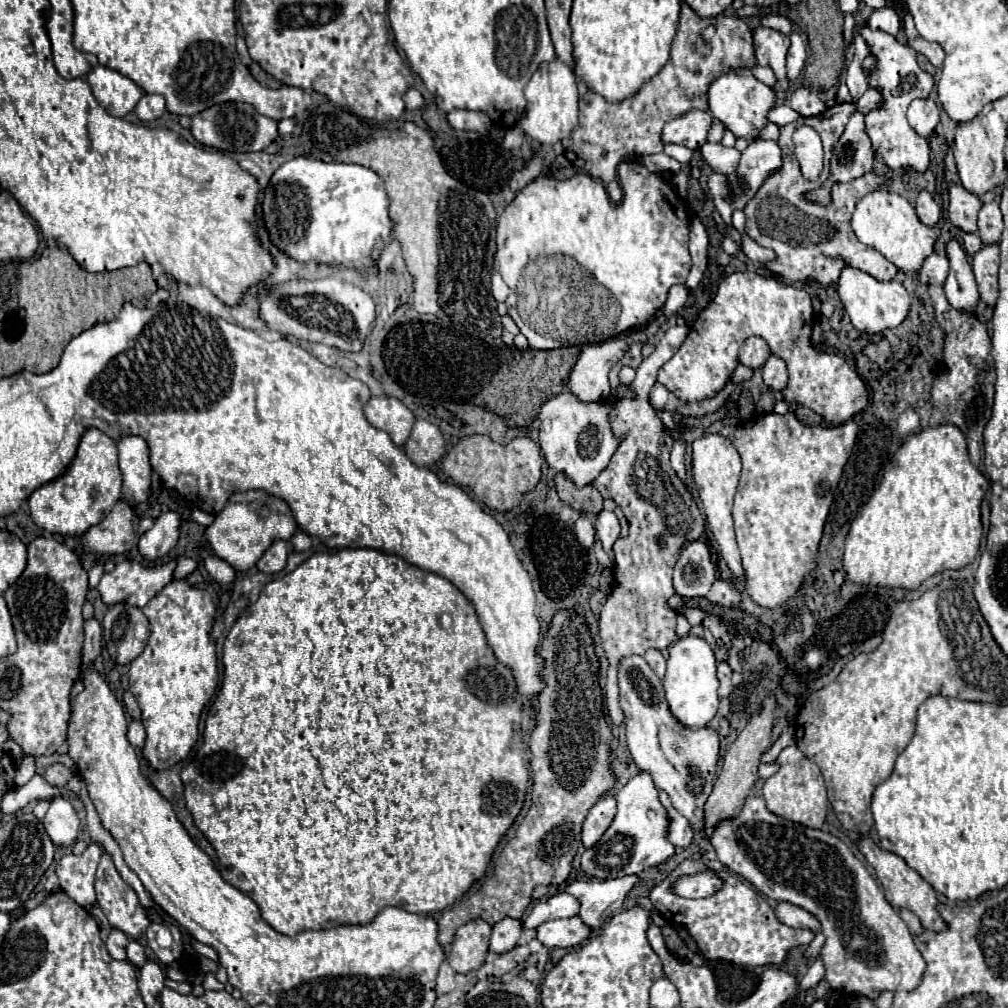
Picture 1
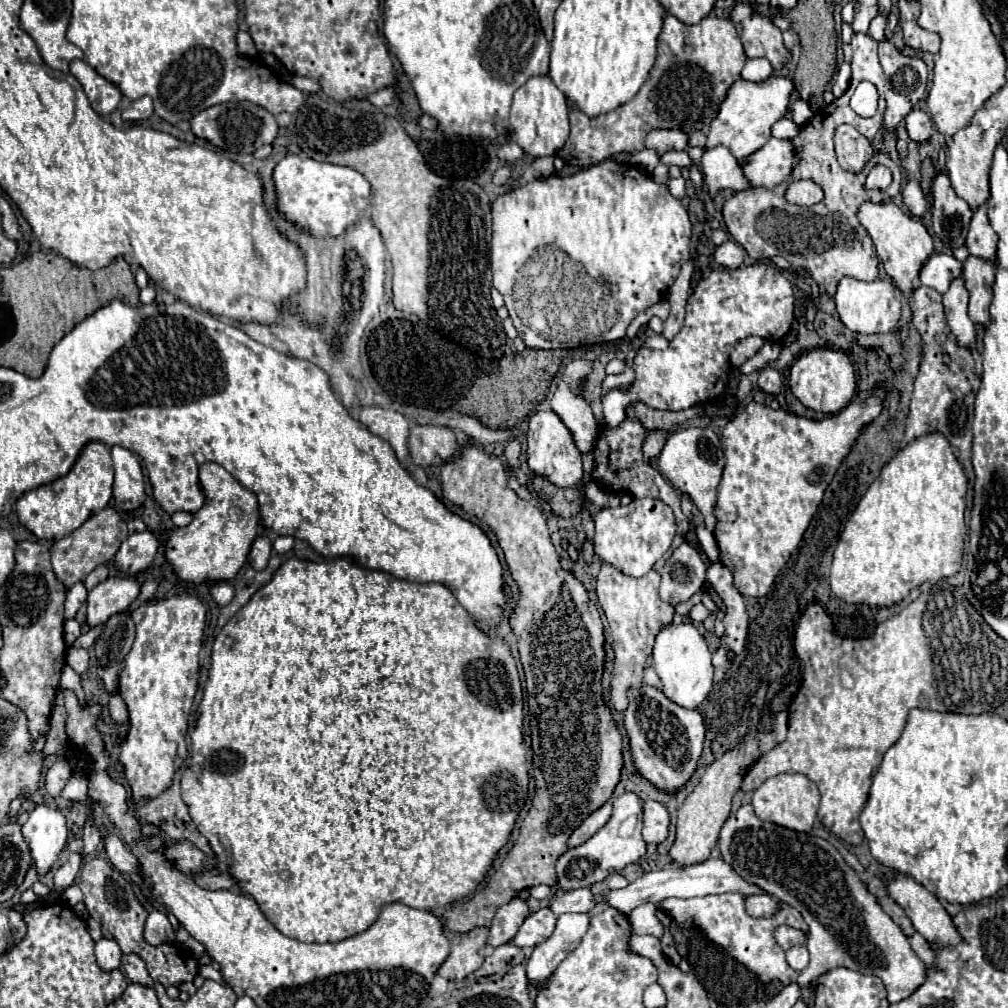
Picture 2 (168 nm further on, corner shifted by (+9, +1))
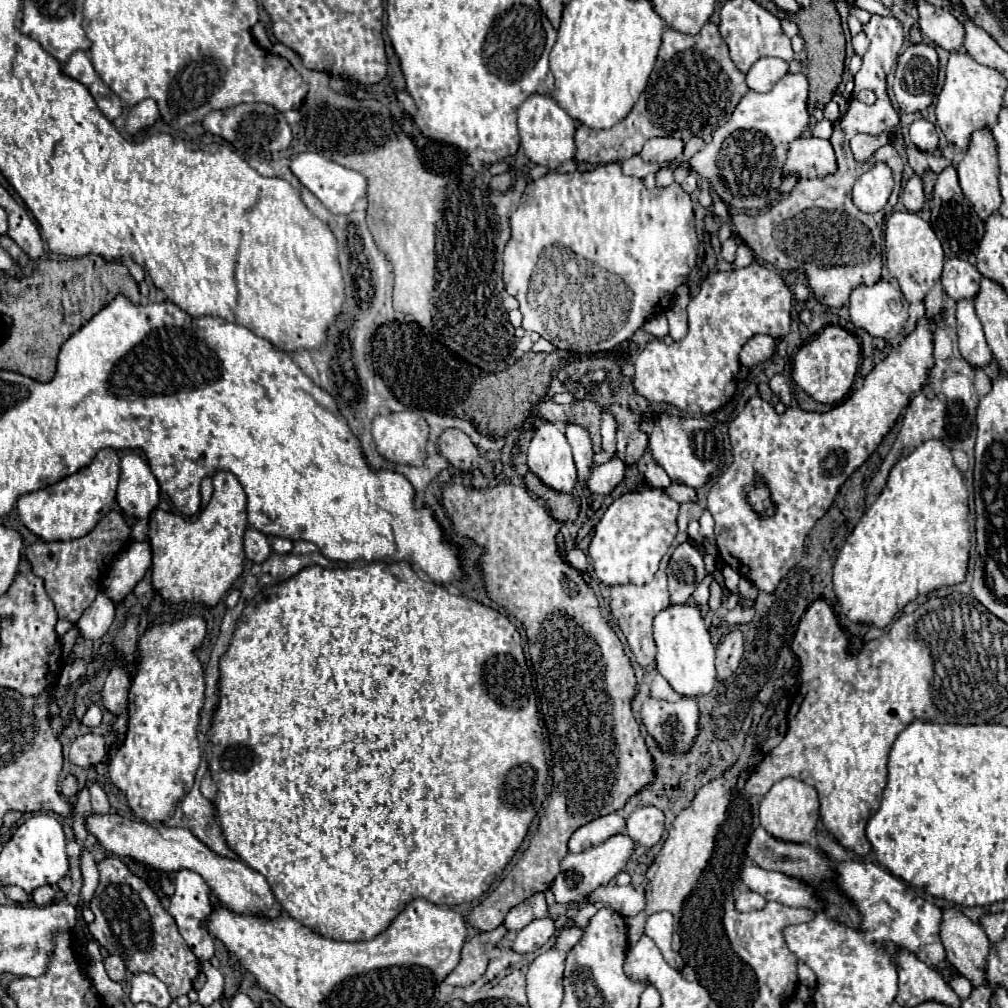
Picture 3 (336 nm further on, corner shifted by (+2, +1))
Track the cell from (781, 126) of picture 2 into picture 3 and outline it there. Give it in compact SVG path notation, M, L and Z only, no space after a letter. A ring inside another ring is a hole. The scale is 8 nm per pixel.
M823 119L823 121L819 121L813 129L811 129L811 135L813 137L821 137L821 139L829 139L831 137L831 133L833 133L833 121L827 121L827 119Z

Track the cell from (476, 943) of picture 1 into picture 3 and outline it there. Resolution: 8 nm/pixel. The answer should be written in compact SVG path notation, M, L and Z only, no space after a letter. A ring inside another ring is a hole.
M497 927L489 933L477 933L475 937L467 939L461 951L461 961L459 965L447 975L447 983L449 985L471 985L477 979L483 977L487 963L489 963L489 951L505 937L505 927Z

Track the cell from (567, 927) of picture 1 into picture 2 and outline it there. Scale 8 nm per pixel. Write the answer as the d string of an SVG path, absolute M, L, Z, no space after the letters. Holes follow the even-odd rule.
M540 909L540 911L532 913L520 925L520 929L514 937L514 945L516 947L536 947L536 945L540 945L542 941L546 941L552 935L554 923L556 923L556 917L550 909Z

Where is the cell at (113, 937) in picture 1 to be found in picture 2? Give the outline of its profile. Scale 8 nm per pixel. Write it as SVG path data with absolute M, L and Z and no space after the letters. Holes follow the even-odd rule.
M100 939L96 943L96 961L98 961L100 969L104 969L104 971L118 969L120 967L120 959L122 959L122 951L120 951L116 941Z

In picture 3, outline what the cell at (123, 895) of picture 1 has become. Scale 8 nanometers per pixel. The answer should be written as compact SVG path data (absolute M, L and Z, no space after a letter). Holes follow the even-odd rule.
M115 855L105 857L97 867L99 885L91 901L95 921L89 925L93 939L109 953L121 955L131 973L153 973L167 985L173 999L187 995L199 975L199 959L187 949L183 937L179 937L173 917L161 907L155 891L143 879L133 875Z

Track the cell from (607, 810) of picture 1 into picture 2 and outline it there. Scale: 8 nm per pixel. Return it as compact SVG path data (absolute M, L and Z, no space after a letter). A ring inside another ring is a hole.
M604 803L598 811L594 811L568 839L568 847L578 847L582 845L584 841L588 841L598 829L602 829L606 825L606 821L610 819L612 815L612 805L610 803Z

